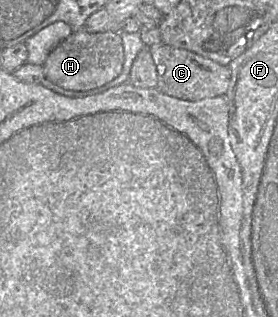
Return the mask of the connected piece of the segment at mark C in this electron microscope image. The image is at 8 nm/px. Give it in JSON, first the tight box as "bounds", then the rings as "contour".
{"bounds":[147,43,231,101],"contour":[[[163,43],[155,44],[147,49],[157,69],[157,88],[164,94],[186,101],[199,101],[226,94],[231,77],[228,66]]]}

